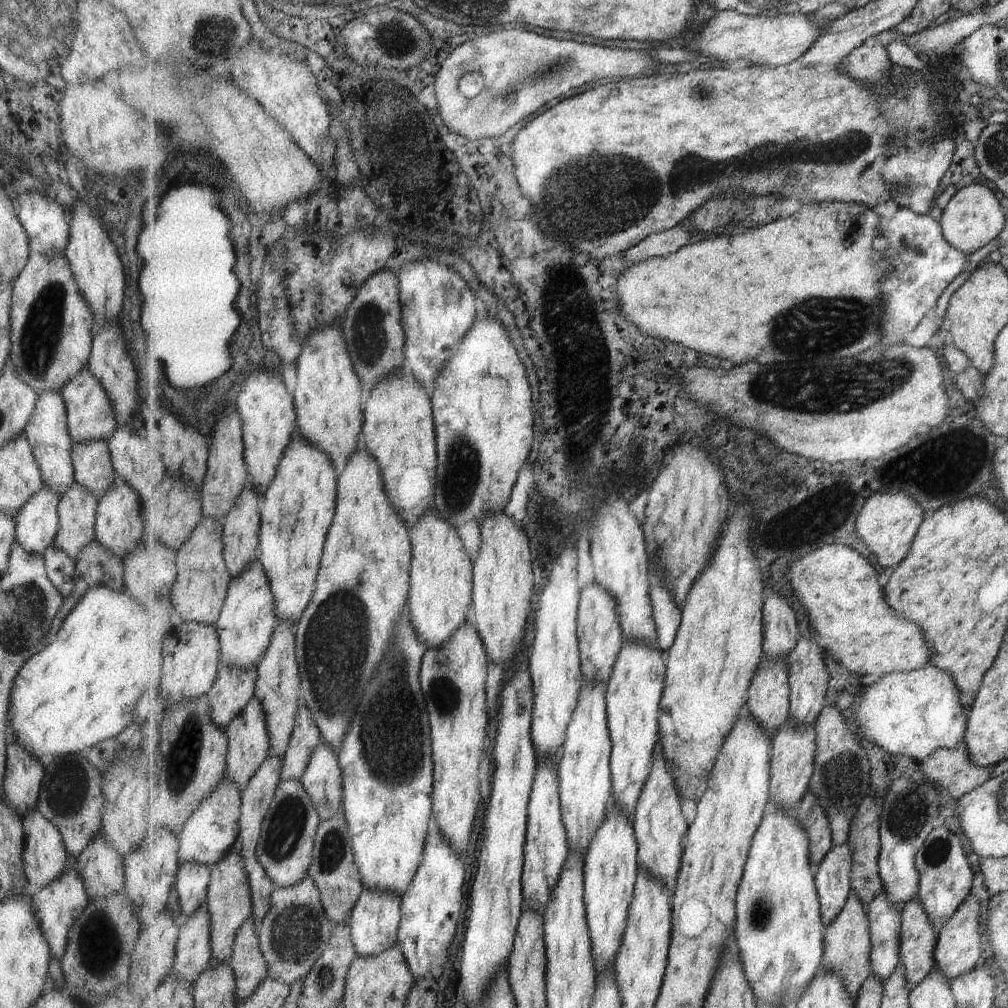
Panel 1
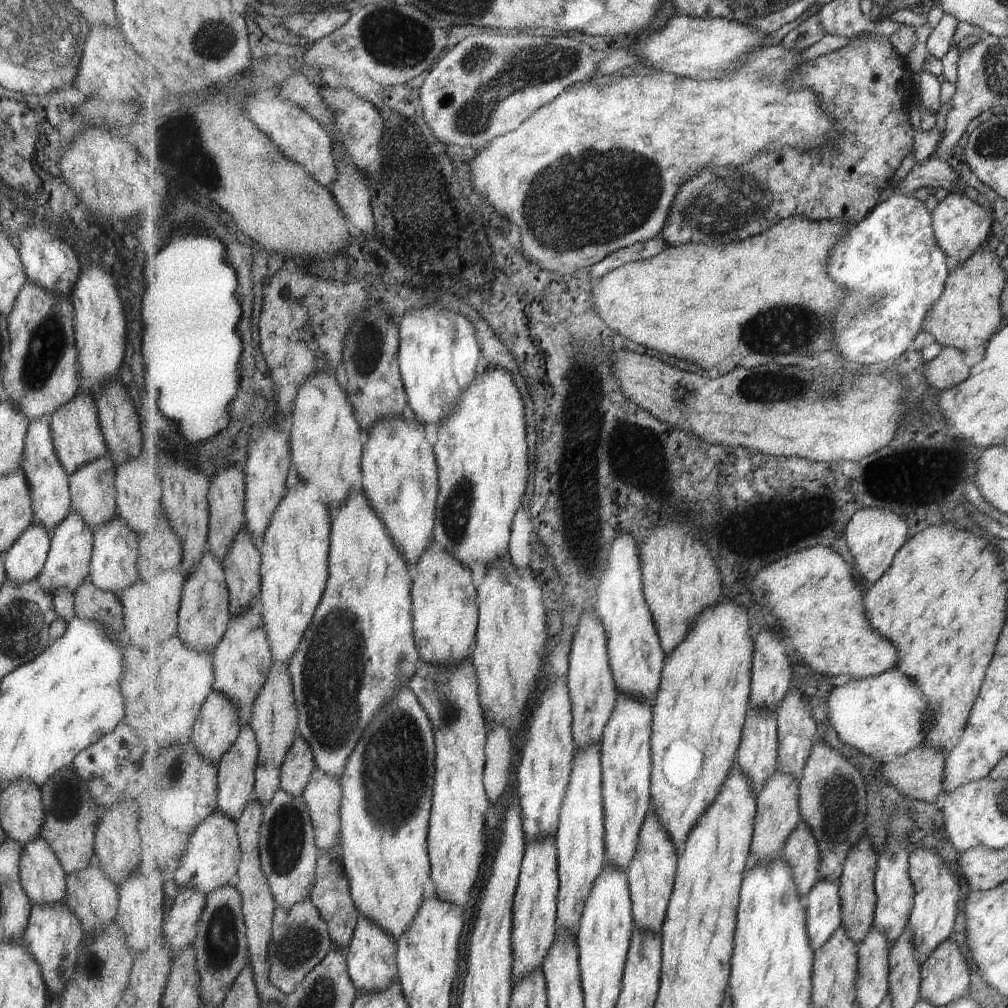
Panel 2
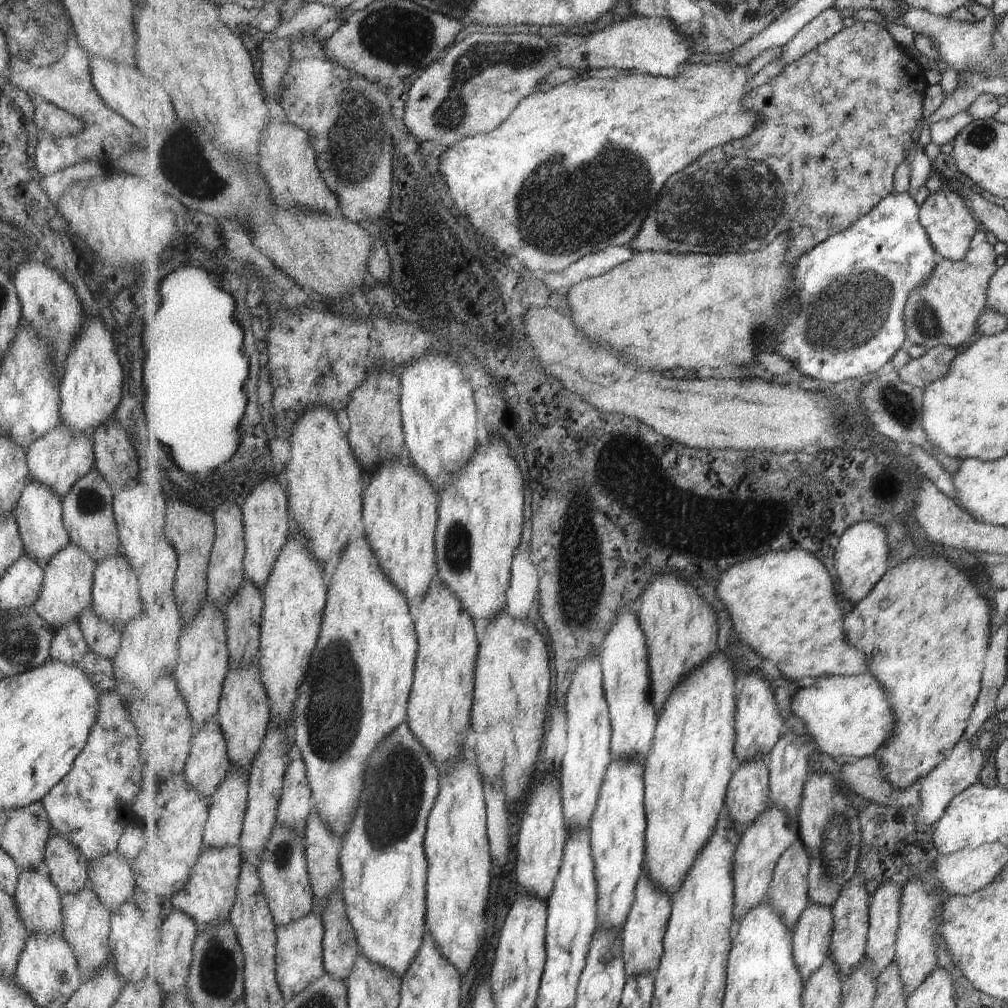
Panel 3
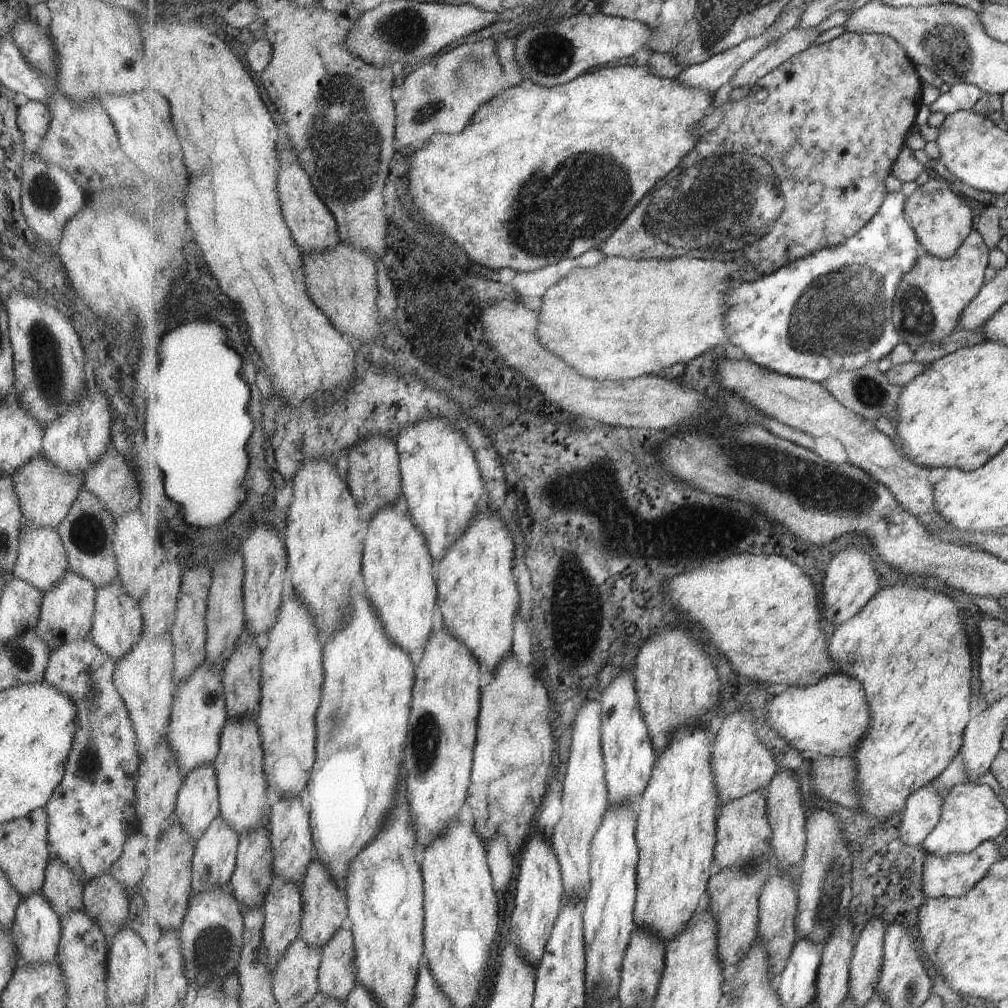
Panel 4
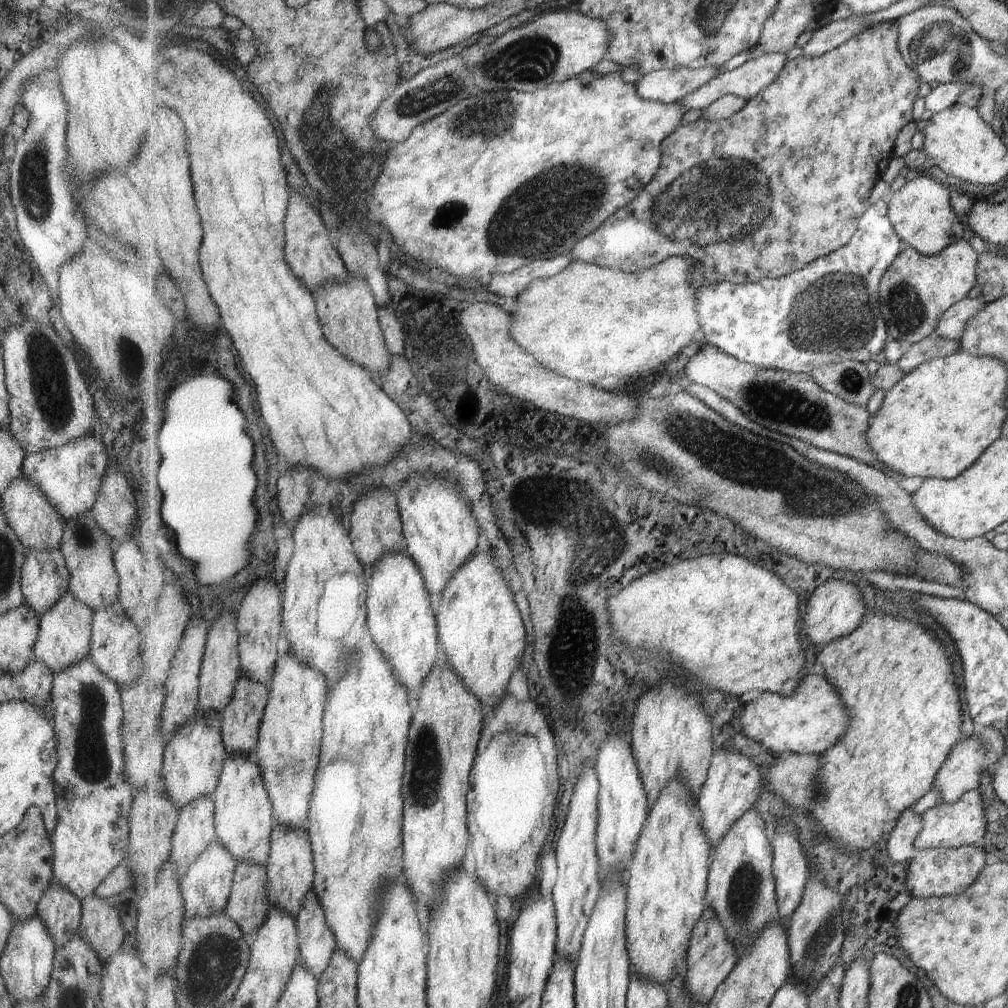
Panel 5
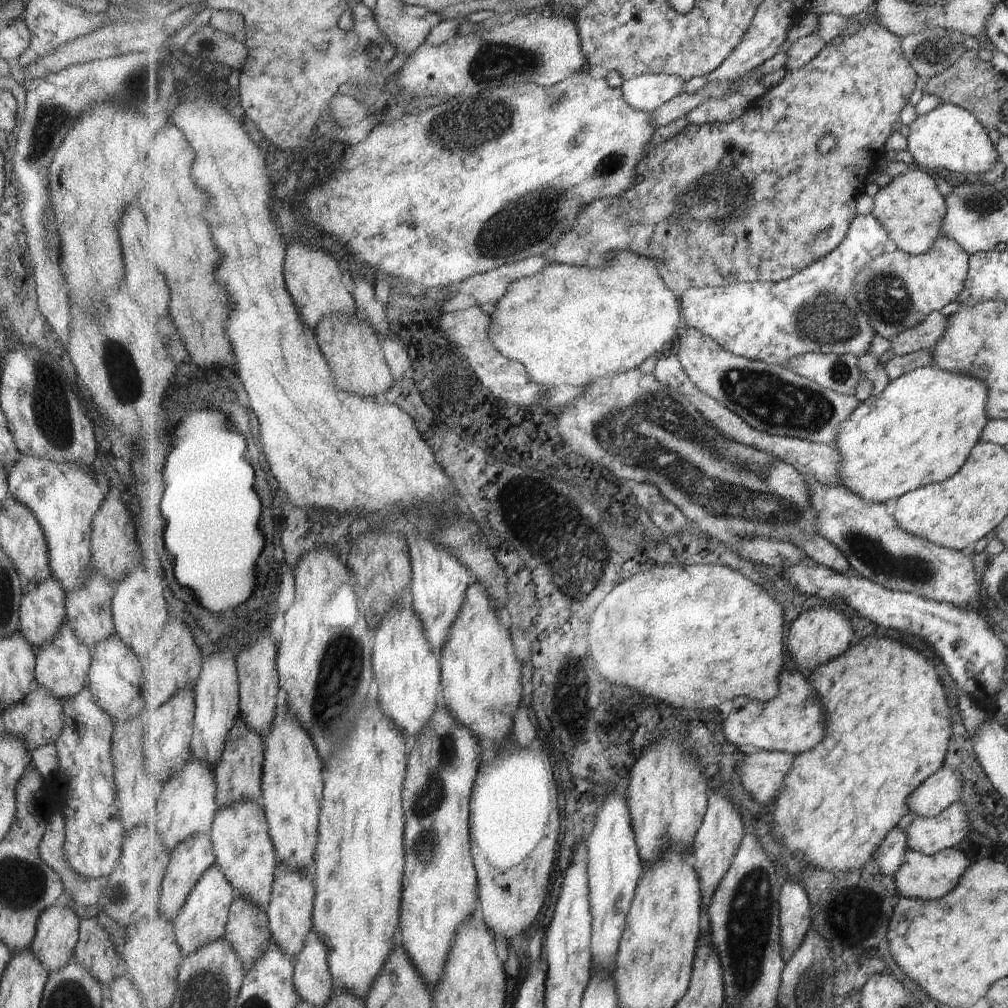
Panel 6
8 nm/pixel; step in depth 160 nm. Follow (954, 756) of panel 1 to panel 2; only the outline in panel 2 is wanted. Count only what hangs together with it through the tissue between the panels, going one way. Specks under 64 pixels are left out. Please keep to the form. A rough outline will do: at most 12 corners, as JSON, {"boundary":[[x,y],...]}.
{"boundary":[[911,749],[883,760],[902,795],[932,803],[947,751]]}

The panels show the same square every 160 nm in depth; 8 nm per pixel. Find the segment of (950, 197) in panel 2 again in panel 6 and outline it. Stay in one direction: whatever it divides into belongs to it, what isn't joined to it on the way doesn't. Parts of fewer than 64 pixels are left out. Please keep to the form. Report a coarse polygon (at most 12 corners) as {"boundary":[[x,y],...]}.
{"boundary":[[908,169],[880,187],[871,214],[892,247],[935,245],[944,220],[937,181]]}

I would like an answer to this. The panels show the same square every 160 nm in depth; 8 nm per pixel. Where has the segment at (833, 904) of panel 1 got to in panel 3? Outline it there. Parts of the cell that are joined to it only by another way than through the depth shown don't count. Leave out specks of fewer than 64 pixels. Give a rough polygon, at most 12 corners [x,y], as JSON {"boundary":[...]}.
{"boundary":[[811,903],[793,928],[805,985],[829,958],[832,910]]}

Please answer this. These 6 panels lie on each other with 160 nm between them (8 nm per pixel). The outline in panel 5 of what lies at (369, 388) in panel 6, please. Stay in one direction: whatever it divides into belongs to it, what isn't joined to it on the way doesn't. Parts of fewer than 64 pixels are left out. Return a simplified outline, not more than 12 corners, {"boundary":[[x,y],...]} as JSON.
{"boundary":[[369,285],[316,295],[325,338],[380,382],[392,354]]}

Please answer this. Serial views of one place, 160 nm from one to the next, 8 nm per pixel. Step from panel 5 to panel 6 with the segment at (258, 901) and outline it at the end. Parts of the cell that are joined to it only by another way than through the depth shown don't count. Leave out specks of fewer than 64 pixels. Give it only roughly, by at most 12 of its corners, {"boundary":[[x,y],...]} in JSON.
{"boundary":[[239,896],[226,937],[245,974],[272,941],[266,910]]}

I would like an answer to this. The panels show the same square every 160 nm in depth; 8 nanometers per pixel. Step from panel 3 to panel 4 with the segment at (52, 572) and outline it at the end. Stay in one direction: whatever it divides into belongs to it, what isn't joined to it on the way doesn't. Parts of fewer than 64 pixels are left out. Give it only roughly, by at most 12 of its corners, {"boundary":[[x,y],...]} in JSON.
{"boundary":[[73,571],[40,604],[50,652],[90,632],[95,588]]}

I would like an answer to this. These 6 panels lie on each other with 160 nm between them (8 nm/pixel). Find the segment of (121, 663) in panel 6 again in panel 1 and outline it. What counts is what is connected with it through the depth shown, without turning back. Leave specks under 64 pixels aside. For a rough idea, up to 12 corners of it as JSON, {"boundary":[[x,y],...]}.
{"boundary":[[117,477],[94,512],[94,539],[124,559],[142,538],[137,493]]}

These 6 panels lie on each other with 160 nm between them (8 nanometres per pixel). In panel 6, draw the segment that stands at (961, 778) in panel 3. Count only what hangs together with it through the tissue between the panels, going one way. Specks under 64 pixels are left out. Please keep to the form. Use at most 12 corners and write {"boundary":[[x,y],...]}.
{"boundary":[[896,828],[873,856],[878,870],[897,874],[908,850],[907,831]]}

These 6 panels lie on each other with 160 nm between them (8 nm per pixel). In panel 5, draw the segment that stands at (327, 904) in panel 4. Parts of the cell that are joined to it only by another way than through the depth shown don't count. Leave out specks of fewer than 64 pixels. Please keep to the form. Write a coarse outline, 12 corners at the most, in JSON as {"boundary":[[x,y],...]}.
{"boundary":[[313,890],[296,925],[300,964],[319,980],[337,939]]}

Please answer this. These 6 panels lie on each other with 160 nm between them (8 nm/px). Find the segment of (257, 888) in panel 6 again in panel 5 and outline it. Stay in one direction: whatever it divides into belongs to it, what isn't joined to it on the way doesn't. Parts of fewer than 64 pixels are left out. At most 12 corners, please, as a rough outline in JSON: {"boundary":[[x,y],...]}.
{"boundary":[[254,756],[227,757],[216,835],[239,861],[268,864],[273,803]]}

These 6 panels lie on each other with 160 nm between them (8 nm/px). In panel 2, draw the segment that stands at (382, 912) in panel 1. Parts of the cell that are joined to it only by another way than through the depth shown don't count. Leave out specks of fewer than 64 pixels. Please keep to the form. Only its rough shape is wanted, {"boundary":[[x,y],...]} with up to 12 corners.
{"boundary":[[360,915],[348,969],[359,993],[400,976],[397,942]]}

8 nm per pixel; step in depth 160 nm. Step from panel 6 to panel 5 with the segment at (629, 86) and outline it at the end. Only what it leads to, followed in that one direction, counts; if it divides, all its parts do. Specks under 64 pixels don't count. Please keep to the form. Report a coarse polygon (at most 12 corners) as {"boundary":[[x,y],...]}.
{"boundary":[[720,67],[661,69],[635,86],[646,101],[678,103]]}

